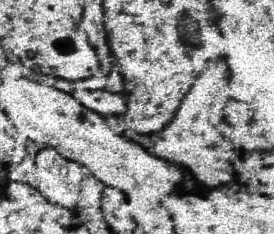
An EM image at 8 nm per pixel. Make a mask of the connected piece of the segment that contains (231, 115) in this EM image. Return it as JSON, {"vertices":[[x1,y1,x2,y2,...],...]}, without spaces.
{"vertices":[[229,100,225,104,225,116,227,116,227,118,223,118,225,122,231,120,231,124,235,124,235,126,245,126,249,122,249,106,239,100]]}

